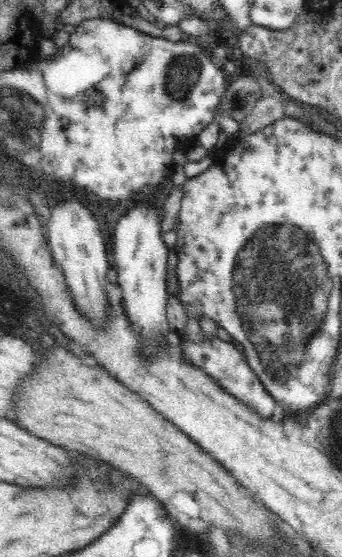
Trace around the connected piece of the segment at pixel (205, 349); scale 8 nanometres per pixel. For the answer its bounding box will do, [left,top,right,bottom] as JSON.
[178,319,276,417]

